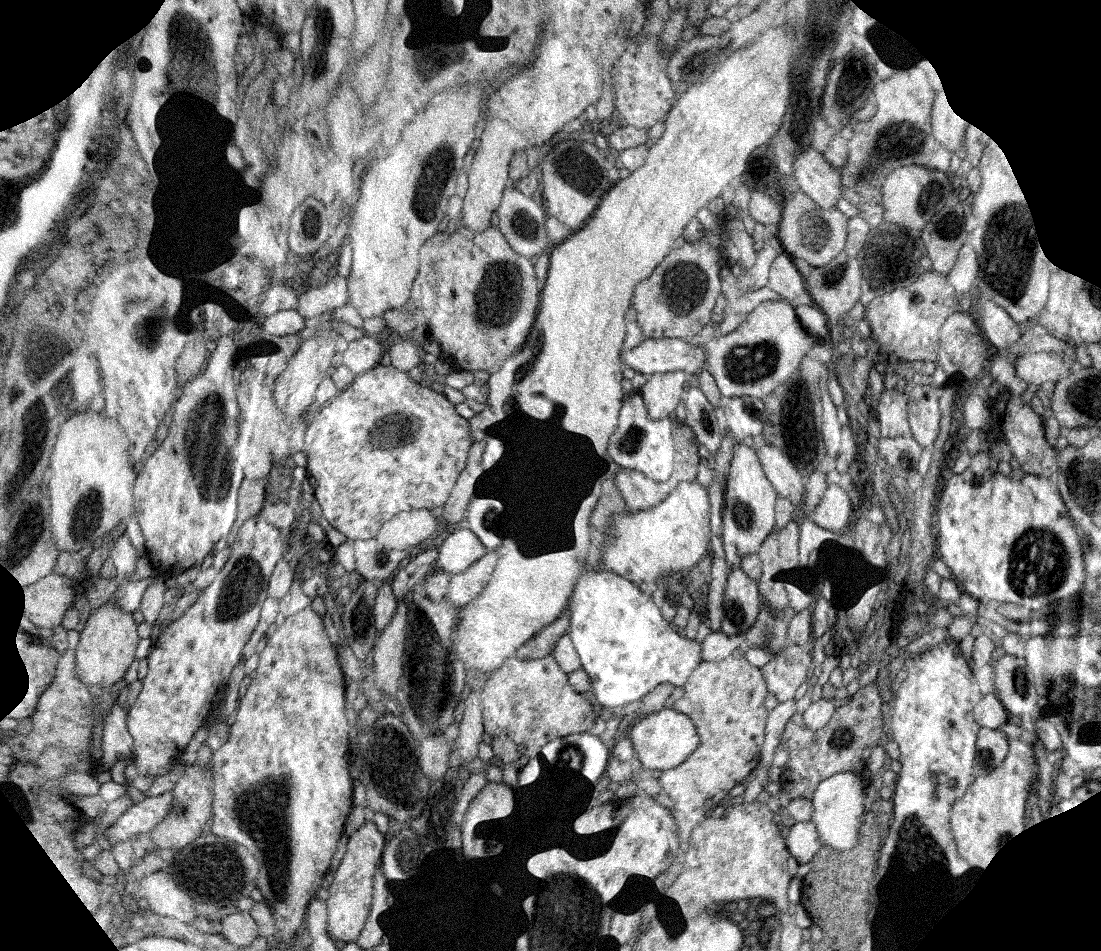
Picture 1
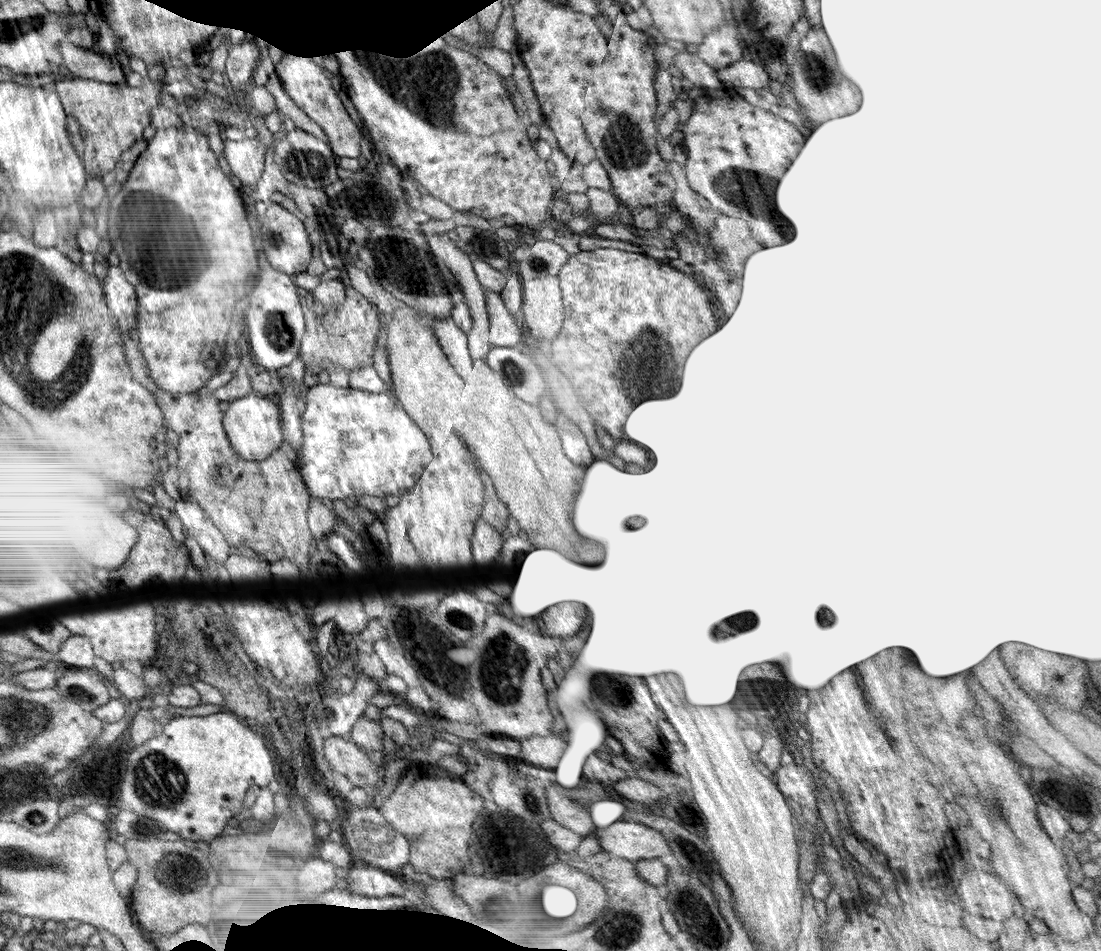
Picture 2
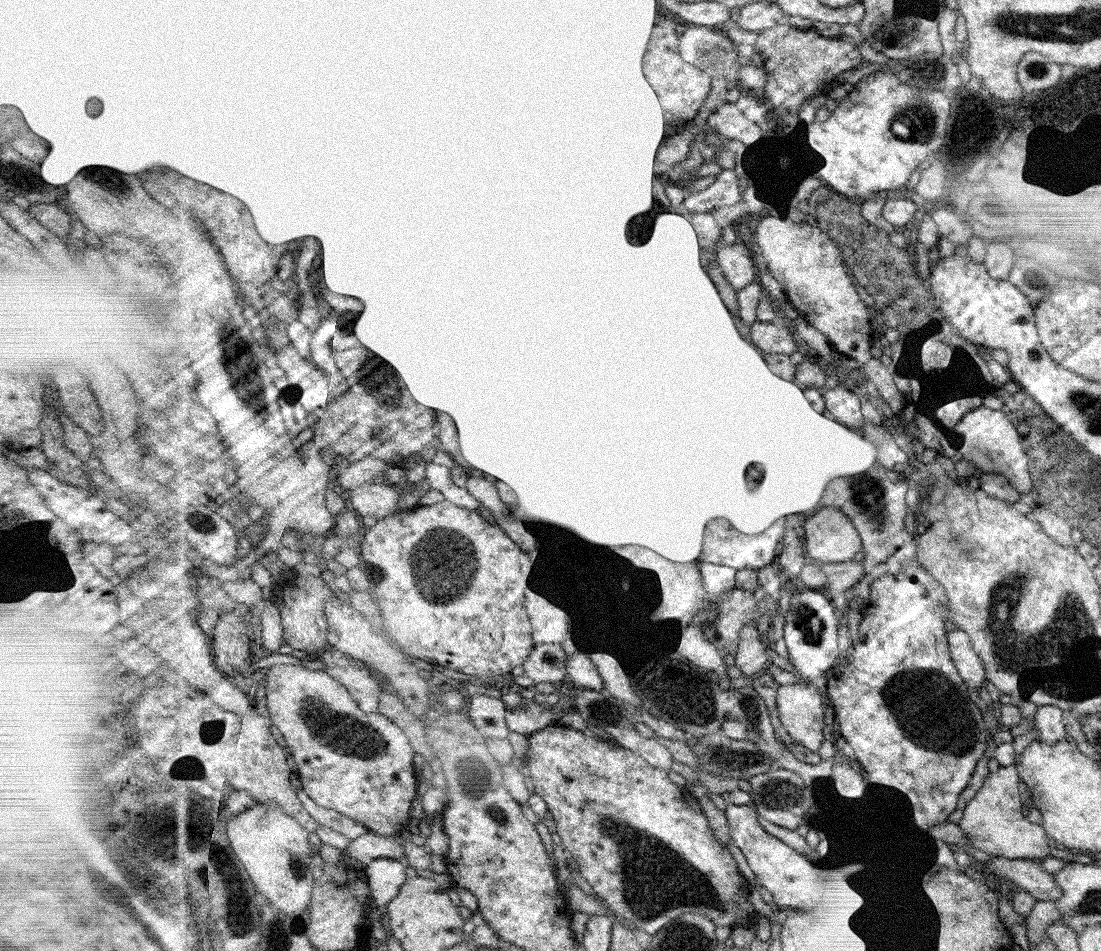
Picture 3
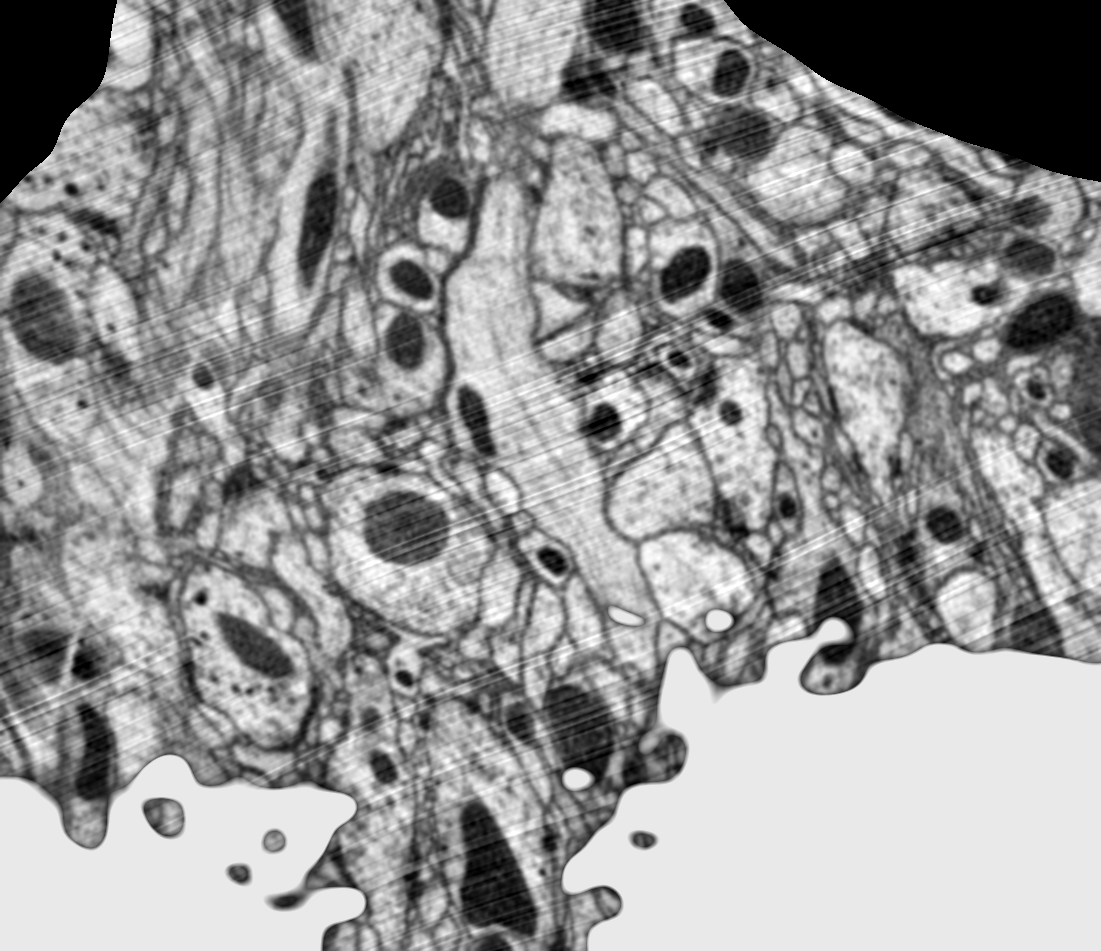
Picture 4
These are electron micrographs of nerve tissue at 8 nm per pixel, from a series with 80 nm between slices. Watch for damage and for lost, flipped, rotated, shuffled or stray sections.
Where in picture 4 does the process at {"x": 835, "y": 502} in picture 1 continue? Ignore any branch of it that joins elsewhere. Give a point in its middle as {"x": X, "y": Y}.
{"x": 799, "y": 358}

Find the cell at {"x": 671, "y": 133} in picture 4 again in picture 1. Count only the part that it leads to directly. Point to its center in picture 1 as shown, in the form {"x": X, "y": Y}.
{"x": 814, "y": 177}

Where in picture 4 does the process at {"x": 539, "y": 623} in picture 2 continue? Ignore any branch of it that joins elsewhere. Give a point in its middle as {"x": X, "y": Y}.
{"x": 575, "y": 342}

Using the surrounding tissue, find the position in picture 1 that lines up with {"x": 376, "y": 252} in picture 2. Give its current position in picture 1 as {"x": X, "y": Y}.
{"x": 438, "y": 723}

